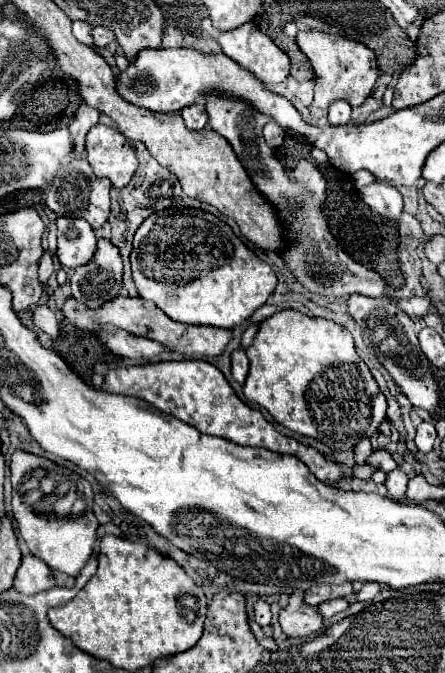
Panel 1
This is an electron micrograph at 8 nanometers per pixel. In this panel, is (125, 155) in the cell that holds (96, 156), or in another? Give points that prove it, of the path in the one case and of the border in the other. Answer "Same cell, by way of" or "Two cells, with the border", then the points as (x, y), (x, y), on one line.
Same cell, by way of (110, 152)

